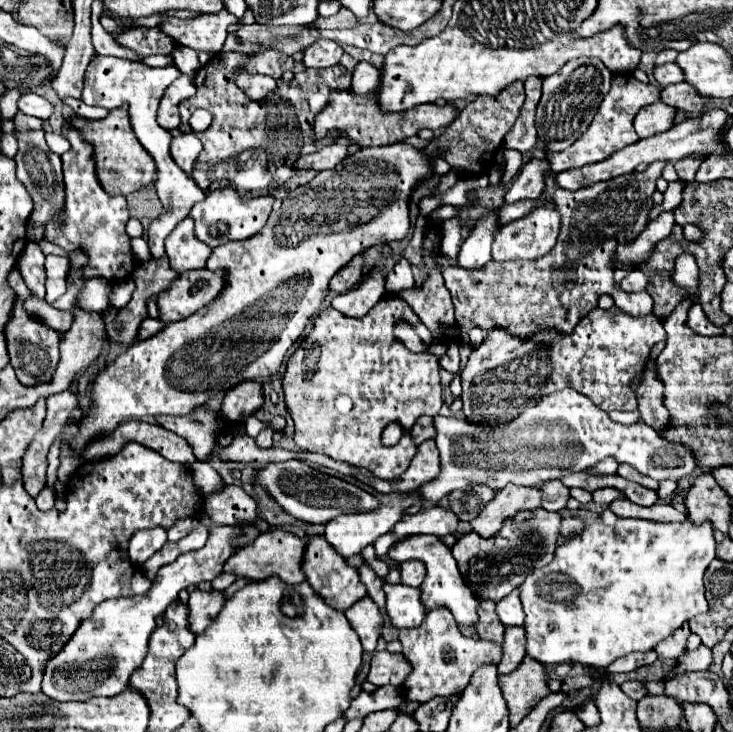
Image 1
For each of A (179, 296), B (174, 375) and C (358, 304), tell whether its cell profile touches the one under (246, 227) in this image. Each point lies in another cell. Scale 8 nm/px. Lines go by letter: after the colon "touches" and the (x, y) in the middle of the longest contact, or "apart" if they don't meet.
A: apart
B: touches (248, 237)
C: apart

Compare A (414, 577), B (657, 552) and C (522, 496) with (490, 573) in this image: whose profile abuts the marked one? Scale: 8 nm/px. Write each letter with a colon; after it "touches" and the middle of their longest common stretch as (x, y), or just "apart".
A: apart
B: touches (541, 566)
C: touches (502, 522)

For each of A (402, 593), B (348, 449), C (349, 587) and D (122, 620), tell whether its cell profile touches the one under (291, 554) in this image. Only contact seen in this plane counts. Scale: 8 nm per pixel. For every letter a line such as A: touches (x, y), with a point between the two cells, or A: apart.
A: apart
B: apart
C: touches (302, 558)
D: touches (228, 559)

